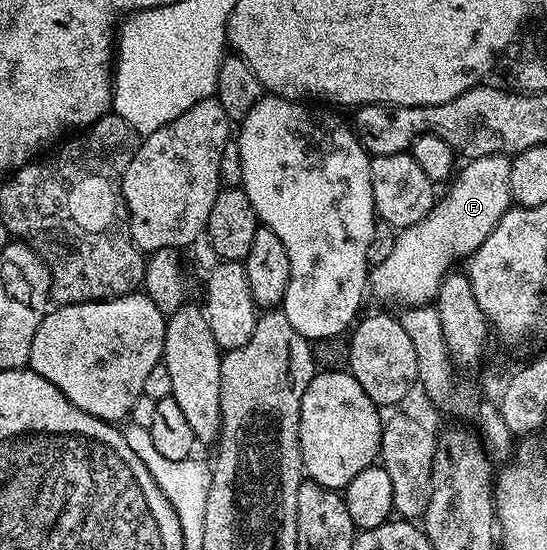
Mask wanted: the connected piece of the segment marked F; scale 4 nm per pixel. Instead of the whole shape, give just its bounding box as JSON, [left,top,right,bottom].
[370,156,513,309]

